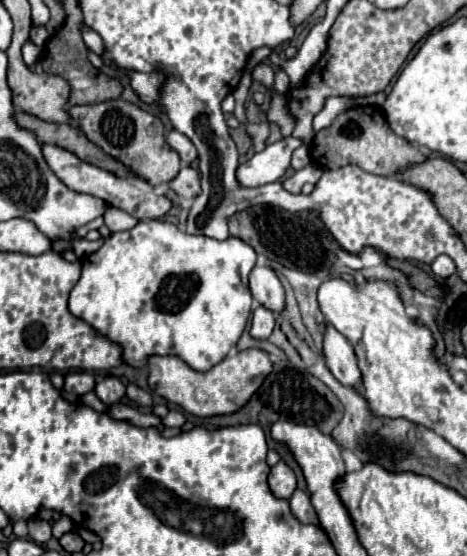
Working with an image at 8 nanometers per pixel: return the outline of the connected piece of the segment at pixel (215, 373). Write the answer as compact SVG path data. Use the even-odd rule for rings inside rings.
M249 348L235 356L227 356L207 372L191 370L177 356L149 356L147 368L149 368L147 382L151 390L155 390L165 400L181 406L183 412L207 418L207 416L233 414L241 410L249 402L249 398L261 388L263 380L273 372L273 362L265 350Z

